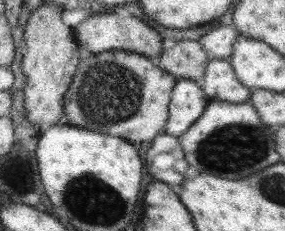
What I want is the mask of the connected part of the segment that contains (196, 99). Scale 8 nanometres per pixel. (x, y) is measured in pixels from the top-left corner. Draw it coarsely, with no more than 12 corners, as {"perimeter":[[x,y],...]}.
{"perimeter":[[175,81],[165,133],[181,136],[210,100],[199,82]]}

